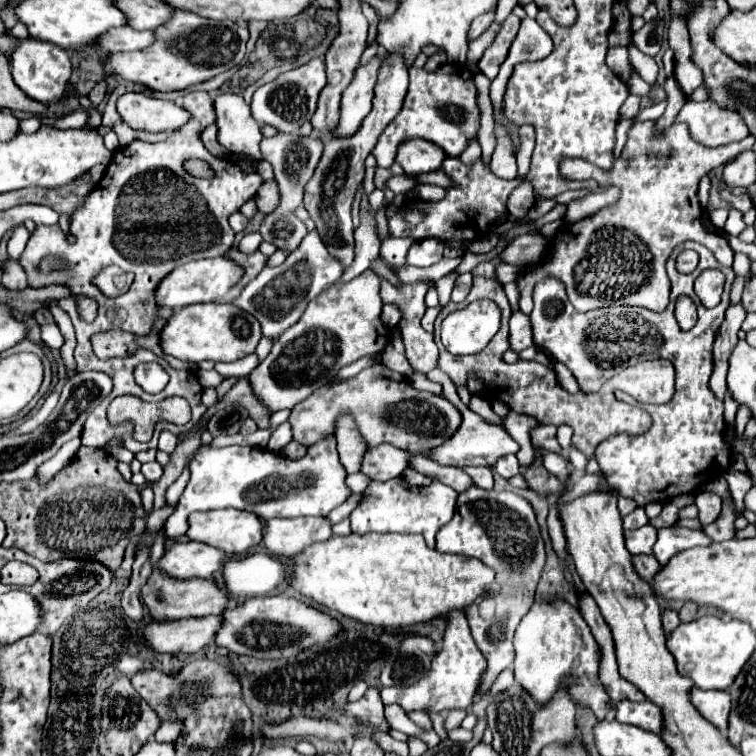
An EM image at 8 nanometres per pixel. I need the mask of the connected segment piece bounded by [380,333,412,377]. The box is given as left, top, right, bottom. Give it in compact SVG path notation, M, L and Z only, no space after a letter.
M398 333L392 335L392 341L386 345L386 353L382 353L380 359L388 369L394 369L396 373L402 373L404 377L412 375L412 367L408 365L408 359L404 357L404 345Z

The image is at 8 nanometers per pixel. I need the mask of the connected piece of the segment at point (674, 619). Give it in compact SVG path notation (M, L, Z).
M666 609L666 611L662 611L662 626L667 637L672 633L672 629L678 627L678 625L680 625L678 611L674 611L674 609Z

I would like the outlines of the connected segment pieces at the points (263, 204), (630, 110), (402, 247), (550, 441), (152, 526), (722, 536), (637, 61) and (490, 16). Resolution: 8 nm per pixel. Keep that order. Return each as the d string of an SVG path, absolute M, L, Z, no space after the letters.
M270 181L264 185L264 189L258 191L258 211L260 213L270 213L274 211L278 203L278 193L276 193L276 183Z
M630 95L630 99L624 101L624 105L622 105L622 109L620 109L620 115L622 115L622 117L628 117L628 119L636 117L636 115L638 115L638 109L640 109L638 105L640 105L640 99L634 97L634 95Z
M380 237L380 257L394 269L398 271L400 267L408 265L406 263L406 255L408 255L408 249L416 240L407 238L395 238Z
M538 425L532 429L532 445L540 445L548 451L562 453L558 439L556 439L556 427L554 425Z
M164 505L162 509L152 511L152 513L148 515L148 527L146 527L146 531L158 531L158 529L164 525L164 521L172 515L172 511L174 511L172 505Z
M732 497L722 501L722 513L718 517L718 521L710 523L704 527L704 533L710 535L714 541L728 541L732 537L736 537L736 513L732 507Z
M630 45L628 49L630 49L630 63L632 63L632 67L638 71L638 75L648 85L654 85L656 77L658 77L658 65L656 65L656 61L652 57L644 55L644 53L638 53L638 49L634 45Z
M490 11L490 13L484 13L484 15L476 17L476 19L472 21L472 27L470 27L470 33L468 33L468 35L470 35L470 39L478 37L484 29L488 29L492 21L494 21L494 11Z

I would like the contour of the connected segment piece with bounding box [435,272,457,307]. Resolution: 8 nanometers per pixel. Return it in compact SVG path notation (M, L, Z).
M450 272L449 274L447 274L446 276L442 277L440 280L435 282L437 292L439 295L440 307L445 306L449 302L456 278L457 274L454 272Z

